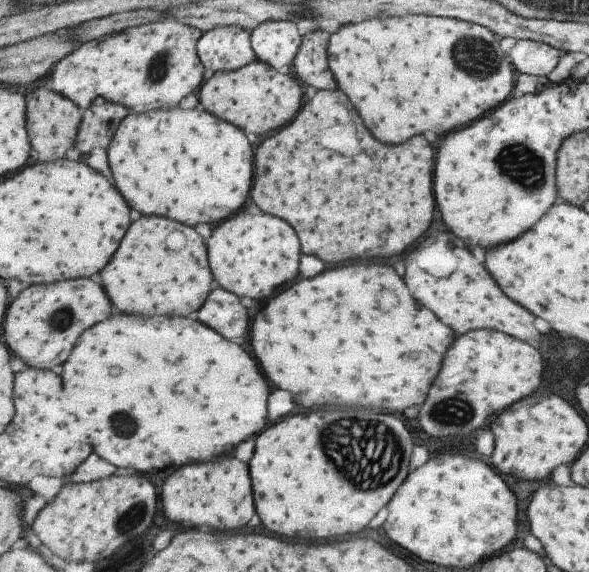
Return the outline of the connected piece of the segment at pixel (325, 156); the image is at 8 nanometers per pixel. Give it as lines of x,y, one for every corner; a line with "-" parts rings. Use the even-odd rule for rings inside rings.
320,90
290,126
264,140
258,148
256,188
252,188
252,198
264,212
284,216
284,220
300,232
300,238
306,236
304,254
318,254
330,264
360,258
386,258
408,250
432,226
436,216
434,164
436,152
426,136
414,136
402,146
382,144
364,126
364,120
346,92

